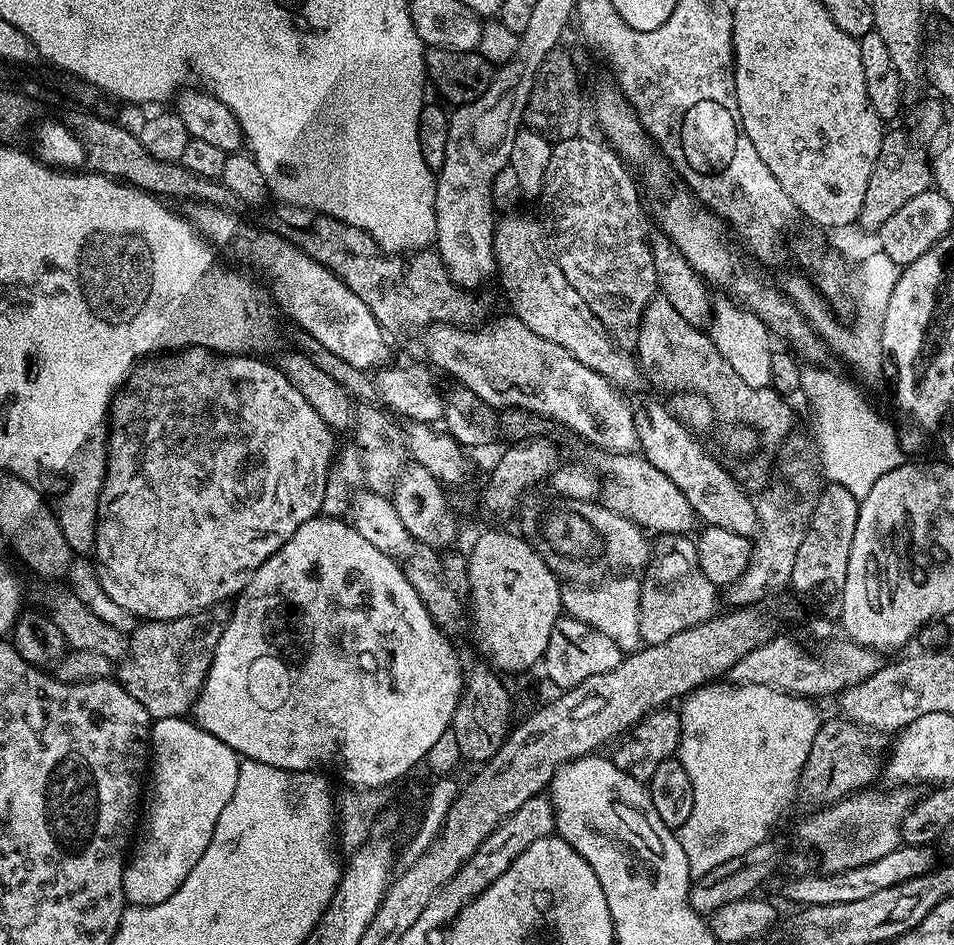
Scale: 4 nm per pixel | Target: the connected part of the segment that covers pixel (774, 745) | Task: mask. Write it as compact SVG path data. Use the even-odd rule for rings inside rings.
M712 682L697 688L694 692L689 692L687 696L683 697L678 708L680 713L678 759L681 766L686 770L686 774L690 774L690 786L694 786L694 810L690 810L690 818L686 818L684 825L678 829L678 835L682 851L686 854L688 874L692 878L710 874L710 870L714 870L714 866L722 866L722 862L730 862L730 858L738 858L738 854L746 854L746 850L754 850L754 846L758 846L773 835L772 827L779 822L784 807L790 802L793 803L794 797L797 795L800 775L807 765L807 758L814 743L814 736L818 734L822 723L822 716L816 713L816 708L812 705L815 703L809 702L803 696L792 696L789 692L779 692L776 688L762 686L761 684L736 684L730 688L726 684L720 685L718 683L720 682ZM716 812L736 812L736 852L728 852L728 856L724 856L724 836L720 836L720 832L724 832L724 816L716 816Z

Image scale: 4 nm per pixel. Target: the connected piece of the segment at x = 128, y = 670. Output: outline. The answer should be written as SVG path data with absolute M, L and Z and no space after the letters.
M205 610L177 620L149 620L137 623L132 636L130 632L127 659L118 668L118 683L142 702L153 721L184 716L193 707L194 697L207 678L222 629L221 621L212 615Z

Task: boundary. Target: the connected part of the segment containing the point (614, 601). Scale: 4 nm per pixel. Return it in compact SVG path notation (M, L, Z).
M610 567L596 571L591 568L582 570L576 571L575 574L568 570L564 574L565 577L563 576L560 590L563 611L571 619L591 626L593 631L599 632L603 639L613 642L622 652L635 651L642 642L641 627L638 626L638 614L643 598L641 581L628 574L616 575Z

